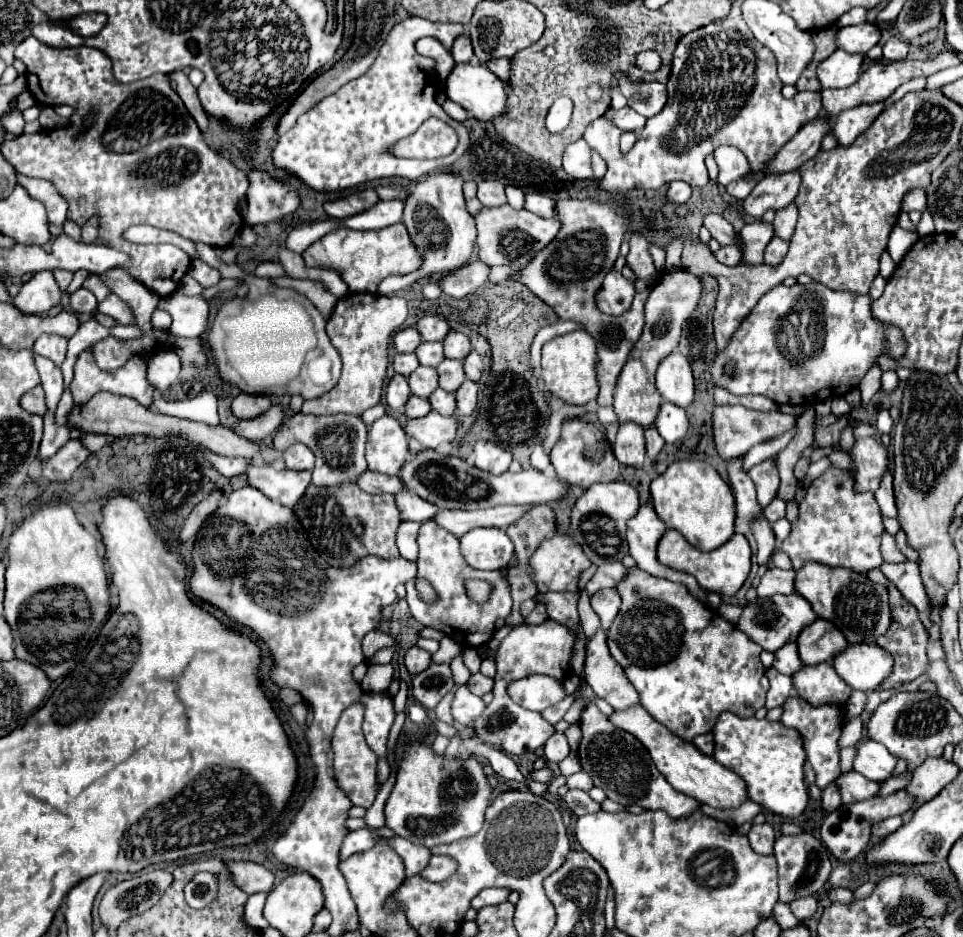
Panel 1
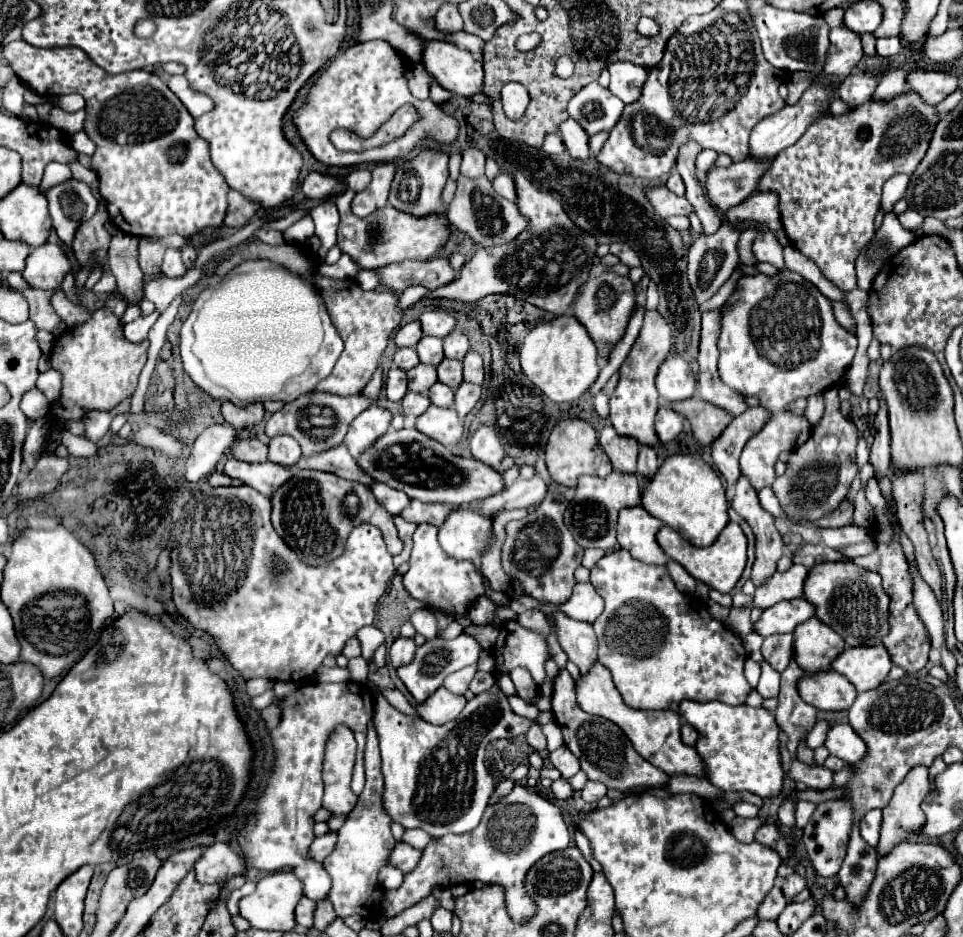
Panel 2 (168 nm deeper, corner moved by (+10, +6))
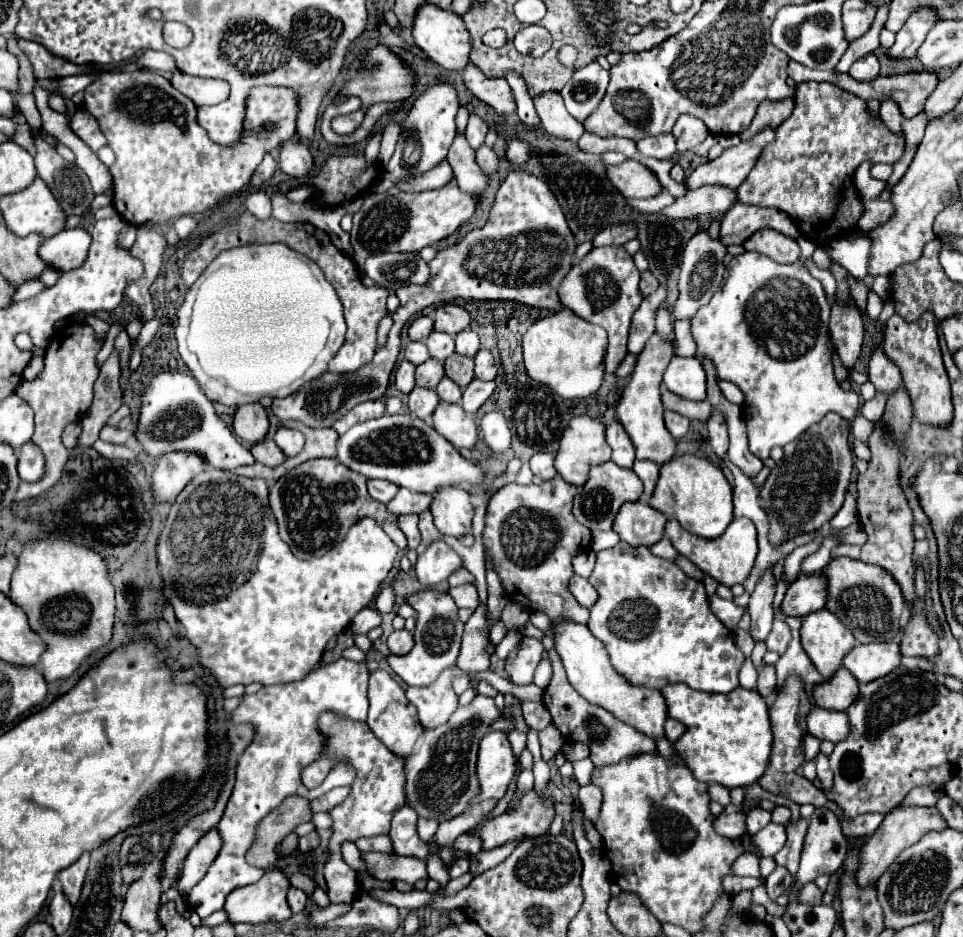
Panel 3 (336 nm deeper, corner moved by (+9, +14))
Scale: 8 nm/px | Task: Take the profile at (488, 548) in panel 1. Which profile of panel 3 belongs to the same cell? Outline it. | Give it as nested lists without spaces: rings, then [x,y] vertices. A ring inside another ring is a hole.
[[[462,487],[440,489],[434,495],[430,511],[434,515],[434,525],[442,535],[462,539],[472,533],[474,507],[470,503],[470,493]]]

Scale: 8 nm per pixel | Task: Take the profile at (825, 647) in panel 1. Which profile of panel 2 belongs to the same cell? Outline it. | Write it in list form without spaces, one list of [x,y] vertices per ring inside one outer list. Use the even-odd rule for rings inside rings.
[[[817,617],[797,625],[795,635],[795,661],[805,673],[821,673],[831,669],[831,661],[845,649],[845,641],[821,623]]]

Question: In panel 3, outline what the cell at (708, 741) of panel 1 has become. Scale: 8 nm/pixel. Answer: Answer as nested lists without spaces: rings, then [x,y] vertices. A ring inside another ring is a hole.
[[[668,719],[666,721],[666,739],[670,743],[676,743],[684,733],[686,733],[686,725],[684,723],[680,723],[676,719]]]

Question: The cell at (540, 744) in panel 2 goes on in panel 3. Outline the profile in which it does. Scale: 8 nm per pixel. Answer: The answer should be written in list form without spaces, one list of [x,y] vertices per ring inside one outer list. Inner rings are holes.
[[[522,701],[522,715],[528,727],[542,731],[544,727],[548,727],[550,721],[550,713],[546,713],[546,707],[542,703],[532,703],[532,701]]]

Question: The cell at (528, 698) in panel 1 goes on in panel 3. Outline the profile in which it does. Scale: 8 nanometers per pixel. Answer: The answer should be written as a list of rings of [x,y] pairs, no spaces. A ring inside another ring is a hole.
[[[524,637],[520,647],[512,651],[506,659],[506,673],[518,685],[532,683],[536,665],[542,660],[545,649],[542,642],[532,637]]]

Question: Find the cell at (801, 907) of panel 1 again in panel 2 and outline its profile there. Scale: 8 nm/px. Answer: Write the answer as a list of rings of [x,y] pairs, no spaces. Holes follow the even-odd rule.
[[[791,873],[789,877],[783,879],[783,893],[787,899],[791,899],[793,895],[797,895],[803,889],[805,889],[805,877],[801,877],[799,873]]]

